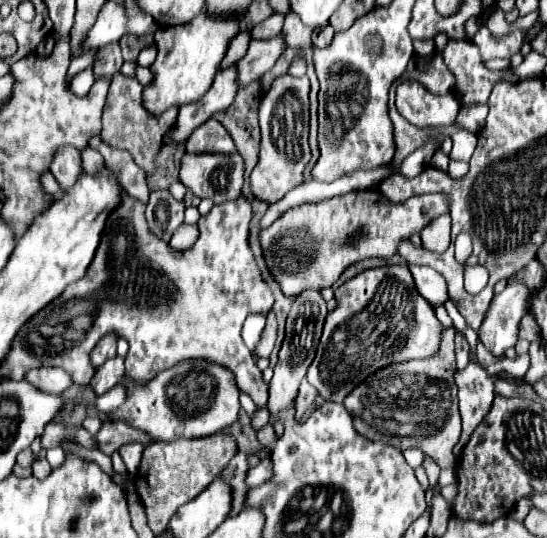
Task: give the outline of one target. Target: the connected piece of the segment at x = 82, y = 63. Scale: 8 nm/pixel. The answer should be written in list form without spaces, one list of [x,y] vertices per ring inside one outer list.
[[[94,47],[94,49],[88,49],[84,55],[80,55],[80,57],[76,57],[76,59],[72,59],[72,63],[70,63],[70,69],[68,69],[68,75],[66,75],[66,79],[70,81],[70,75],[74,75],[74,73],[78,73],[78,71],[82,71],[82,69],[86,69],[90,63],[94,63],[94,53],[96,53],[98,49]]]

